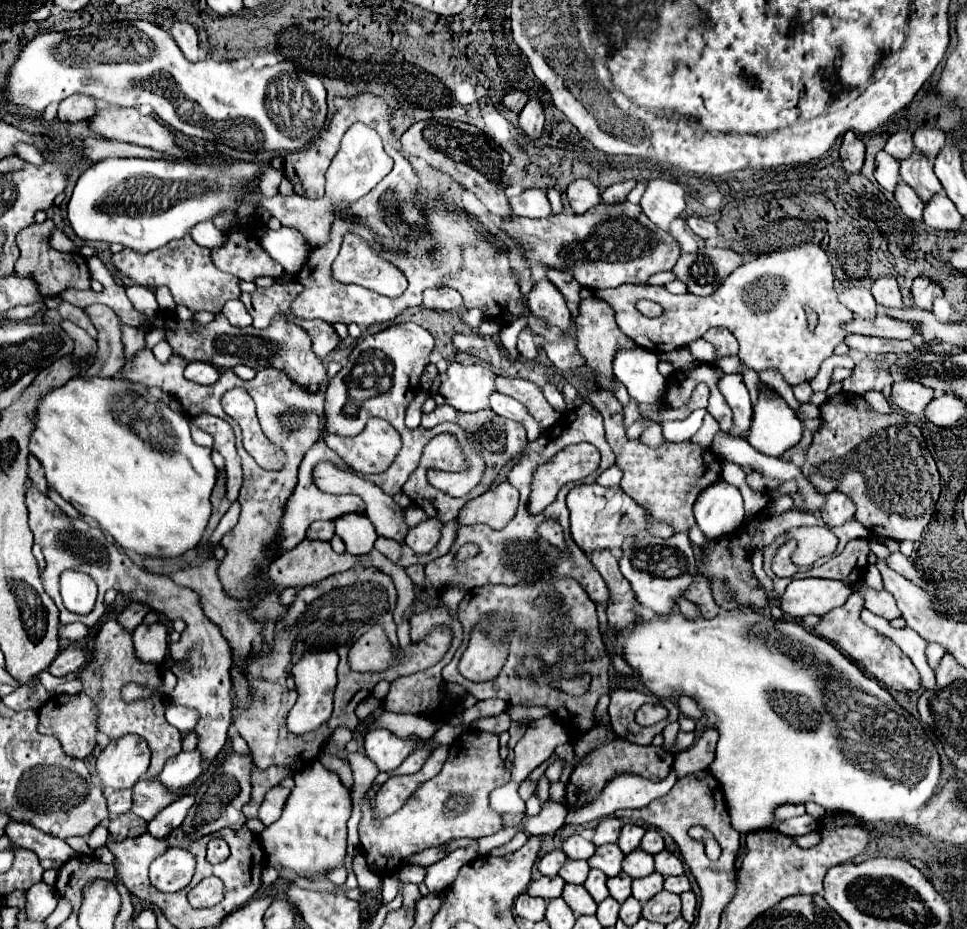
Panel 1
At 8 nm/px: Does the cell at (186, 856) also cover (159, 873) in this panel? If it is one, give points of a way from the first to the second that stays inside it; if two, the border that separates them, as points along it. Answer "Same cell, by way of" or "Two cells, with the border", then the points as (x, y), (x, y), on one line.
Same cell, by way of (172, 868)

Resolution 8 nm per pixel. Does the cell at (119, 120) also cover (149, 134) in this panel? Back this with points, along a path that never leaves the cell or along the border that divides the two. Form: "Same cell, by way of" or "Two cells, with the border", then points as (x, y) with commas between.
Same cell, by way of (134, 126)

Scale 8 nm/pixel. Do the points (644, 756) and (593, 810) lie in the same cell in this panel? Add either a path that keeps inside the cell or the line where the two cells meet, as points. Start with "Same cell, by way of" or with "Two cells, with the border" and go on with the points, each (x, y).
Two cells, with the border (569, 808), (583, 807), (595, 801), (604, 790), (604, 787), (618, 775), (629, 773), (658, 782), (665, 779), (666, 775), (673, 768)

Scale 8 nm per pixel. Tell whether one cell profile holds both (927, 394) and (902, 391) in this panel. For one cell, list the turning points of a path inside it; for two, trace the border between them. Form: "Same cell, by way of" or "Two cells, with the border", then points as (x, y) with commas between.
Same cell, by way of (915, 397)

